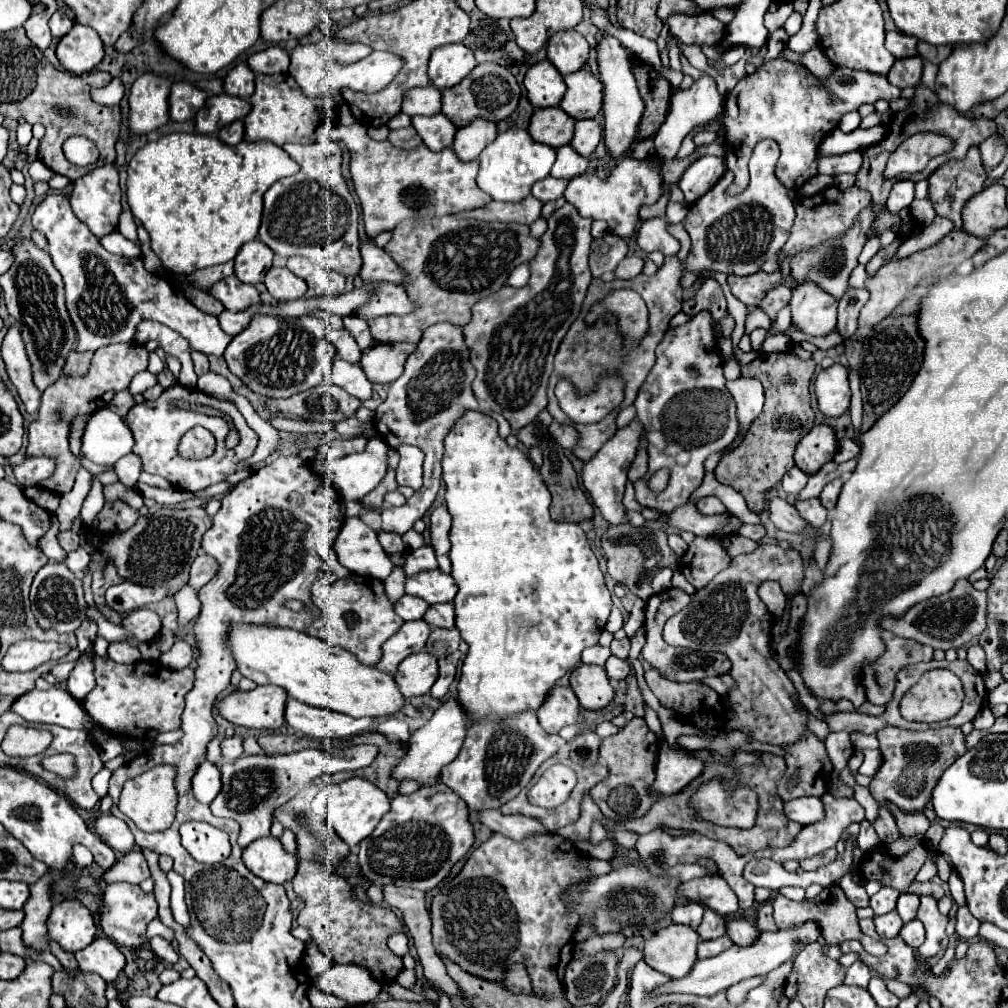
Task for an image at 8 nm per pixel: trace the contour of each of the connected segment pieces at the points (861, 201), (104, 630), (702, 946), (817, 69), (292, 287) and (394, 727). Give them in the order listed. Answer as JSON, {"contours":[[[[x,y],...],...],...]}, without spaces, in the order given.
{"contours":[[[[835,186],[823,190],[813,198],[811,208],[805,208],[805,198],[799,200],[797,202],[797,218],[791,228],[791,236],[779,256],[785,256],[785,254],[793,256],[799,250],[807,250],[815,244],[819,244],[823,238],[833,238],[835,234],[843,234],[847,228],[851,228],[851,222],[855,222],[855,216],[869,204],[871,204],[871,194],[867,190],[859,190],[855,186],[847,188],[847,190],[839,190]]],[[[89,606],[89,620],[97,622],[97,628],[99,628],[99,630],[97,630],[97,636],[105,638],[107,642],[119,642],[119,640],[123,640],[123,638],[129,638],[129,636],[131,636],[125,628],[121,628],[121,626],[115,626],[115,624],[107,622],[107,620],[97,612],[97,608],[95,608],[95,606]]],[[[721,936],[721,938],[715,938],[715,940],[707,940],[707,942],[699,942],[699,950],[697,950],[697,956],[703,960],[703,958],[711,958],[711,956],[717,956],[721,954],[723,950],[727,950],[731,946],[731,938],[729,936]]],[[[785,46],[783,48],[783,54],[785,54],[785,58],[789,58],[789,62],[801,62],[803,66],[807,66],[819,78],[825,78],[825,76],[831,74],[831,62],[825,56],[825,52],[823,52],[821,46],[811,48],[811,50],[803,52],[803,54],[797,54],[797,52],[793,52],[793,50],[789,50]]],[[[273,266],[267,274],[265,274],[265,286],[269,290],[269,294],[275,300],[295,300],[295,298],[303,298],[307,292],[307,282],[299,276],[295,276],[289,268],[285,266]]],[[[387,716],[377,724],[377,732],[387,736],[391,742],[407,742],[409,740],[409,728],[407,724],[401,724],[401,720],[395,720],[393,716]]]]}

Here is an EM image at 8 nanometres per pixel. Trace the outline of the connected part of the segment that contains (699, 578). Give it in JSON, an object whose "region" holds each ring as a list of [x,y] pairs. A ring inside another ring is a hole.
{"region":[[[695,536],[695,540],[689,544],[689,550],[679,562],[679,570],[695,588],[703,588],[729,562],[731,560],[727,552],[715,538]]]}

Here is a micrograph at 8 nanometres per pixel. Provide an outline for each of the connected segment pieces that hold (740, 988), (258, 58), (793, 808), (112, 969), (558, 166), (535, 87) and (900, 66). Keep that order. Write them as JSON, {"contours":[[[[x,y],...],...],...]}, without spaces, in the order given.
{"contours":[[[[759,976],[751,977],[749,980],[743,980],[743,982],[739,982],[739,984],[735,984],[735,986],[731,986],[729,990],[727,990],[727,1000],[731,1002],[731,1004],[741,1004],[741,1002],[745,1002],[745,998],[747,998],[747,992],[751,990],[751,988],[755,988],[755,986],[759,986],[763,982],[763,978],[759,978]]],[[[271,46],[267,50],[255,52],[249,56],[249,66],[253,72],[261,72],[261,74],[279,74],[279,72],[287,72],[289,68],[289,54],[277,46]]],[[[803,796],[787,802],[785,814],[787,818],[793,818],[795,822],[803,822],[803,824],[813,824],[825,818],[823,802],[817,796]]],[[[107,936],[97,938],[85,950],[75,952],[75,958],[79,964],[79,972],[99,974],[105,982],[113,982],[117,978],[117,974],[125,968],[123,952]]],[[[561,146],[557,150],[557,160],[551,168],[551,176],[553,178],[565,178],[571,180],[575,176],[581,176],[589,166],[589,160],[575,154],[575,150],[571,146]]],[[[541,60],[537,62],[525,76],[525,88],[529,102],[535,108],[551,108],[559,106],[563,94],[565,94],[565,82],[559,70],[549,62]]],[[[913,56],[913,58],[895,60],[887,78],[893,86],[899,86],[901,90],[903,88],[915,88],[921,82],[921,72],[923,72],[923,58]]]]}

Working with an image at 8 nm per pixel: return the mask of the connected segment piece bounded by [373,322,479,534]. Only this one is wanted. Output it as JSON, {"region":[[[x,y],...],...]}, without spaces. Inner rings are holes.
{"region":[[[449,322],[433,324],[425,330],[417,350],[407,358],[405,372],[397,378],[385,402],[379,404],[375,416],[377,434],[391,446],[413,444],[425,452],[423,478],[425,484],[405,502],[401,508],[385,508],[381,512],[383,532],[405,534],[413,528],[413,524],[423,518],[423,514],[435,502],[437,490],[441,488],[441,460],[443,460],[443,438],[451,430],[451,424],[461,418],[467,410],[479,410],[479,402],[473,396],[471,384],[475,380],[475,366],[469,360],[469,348],[463,340],[461,326],[453,326]]]}

